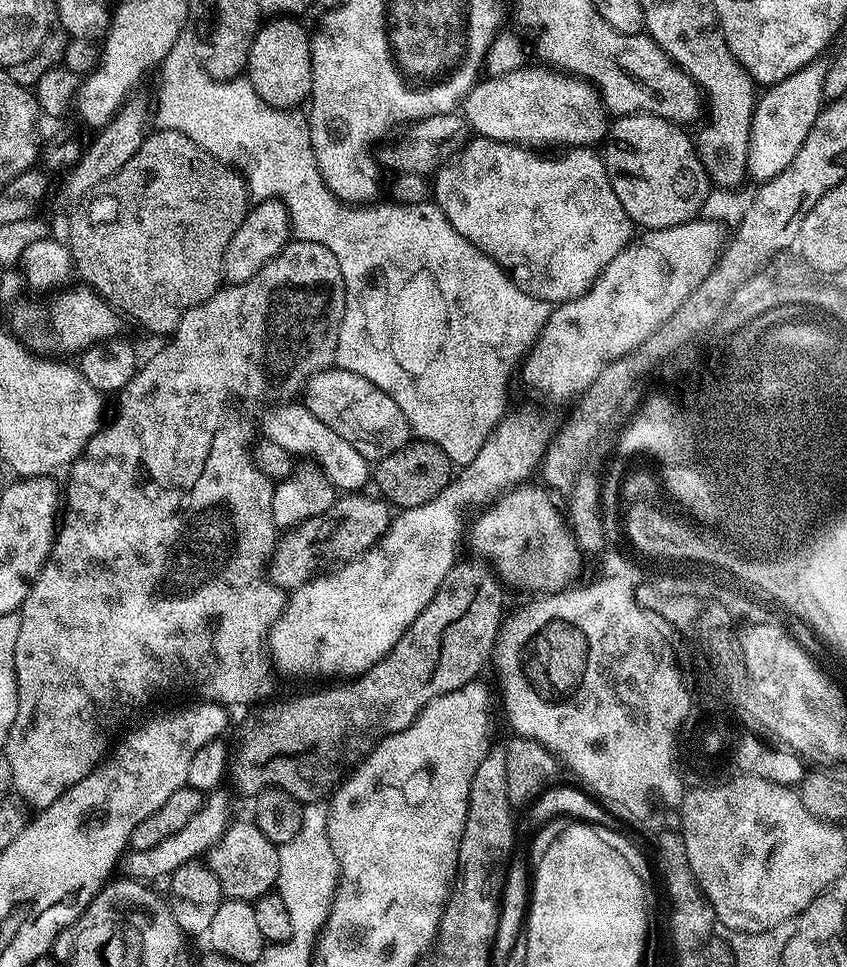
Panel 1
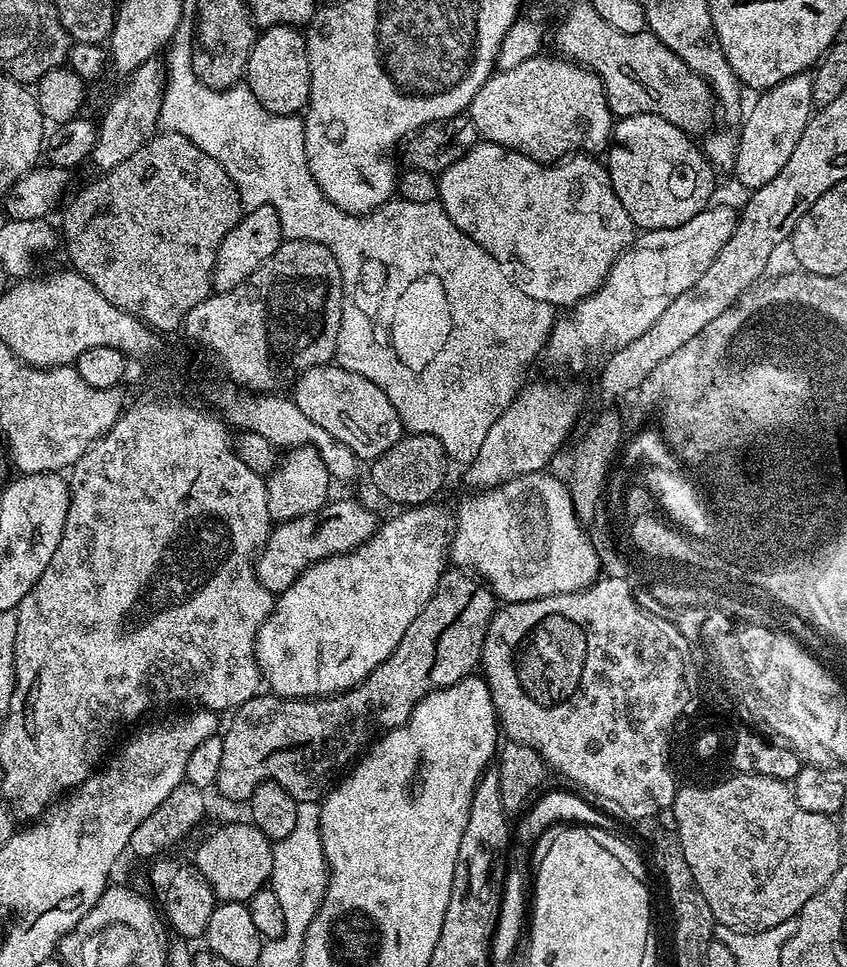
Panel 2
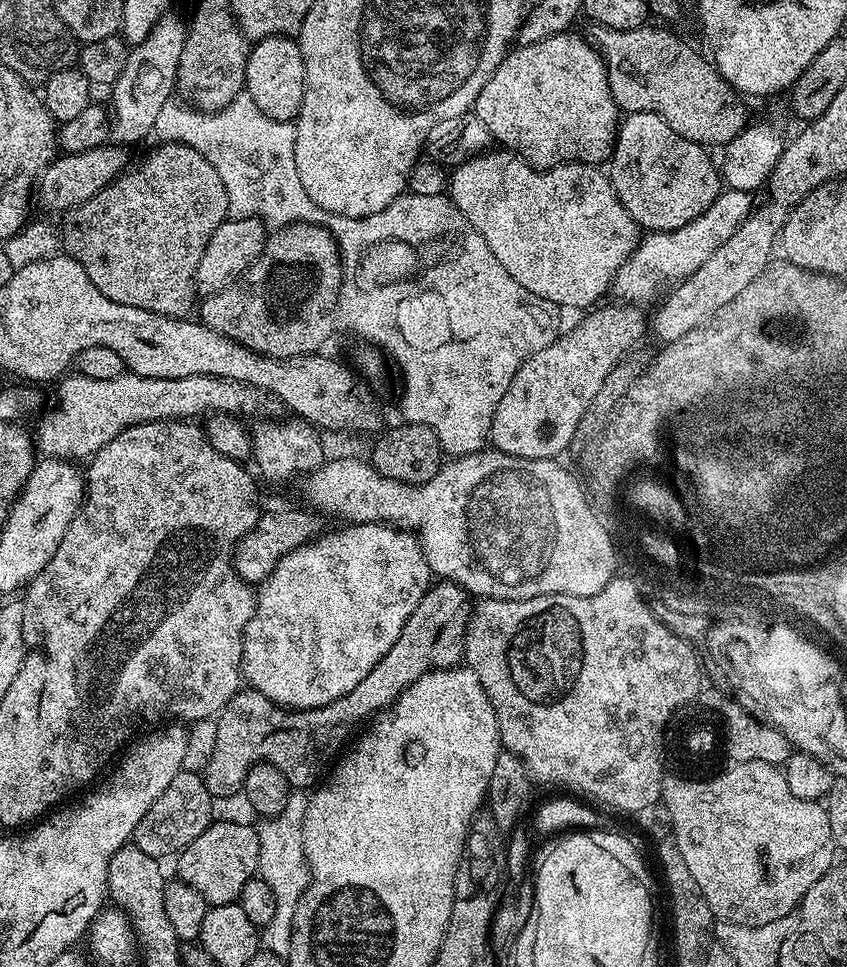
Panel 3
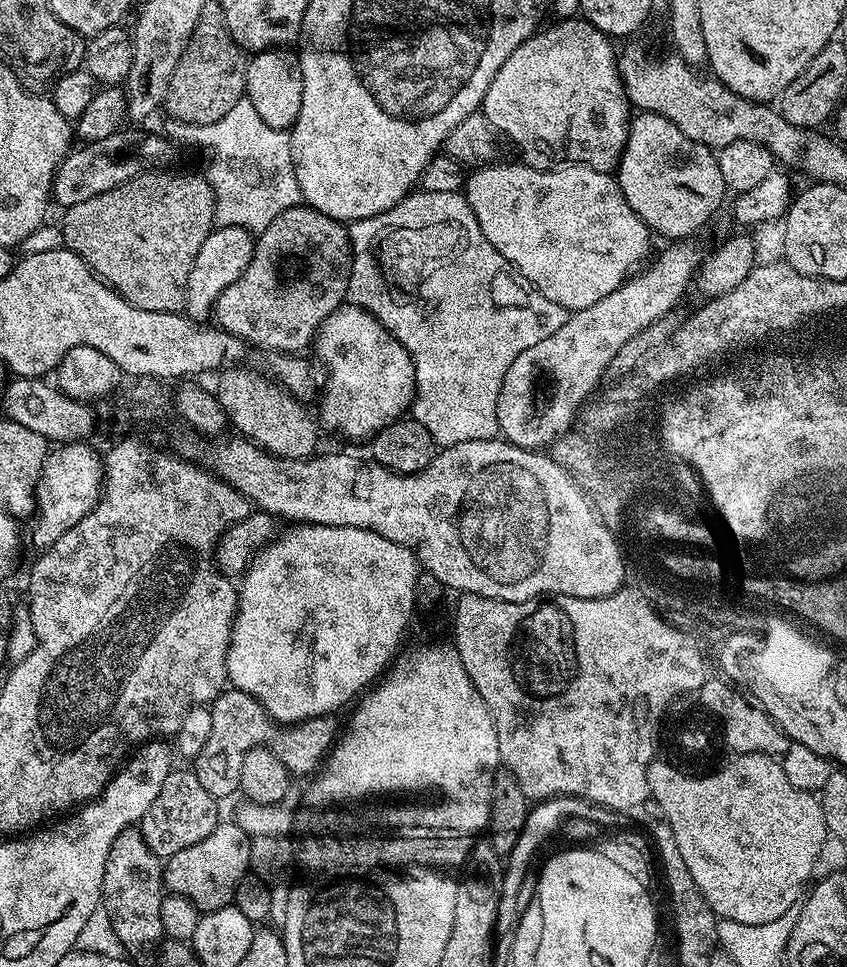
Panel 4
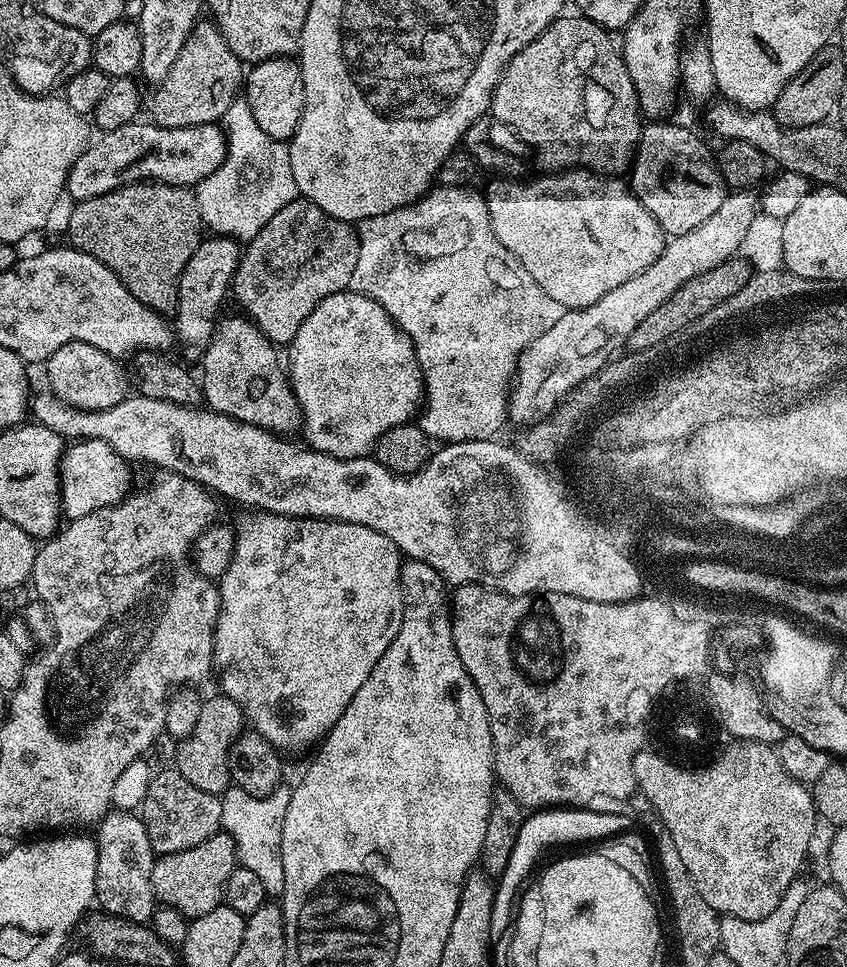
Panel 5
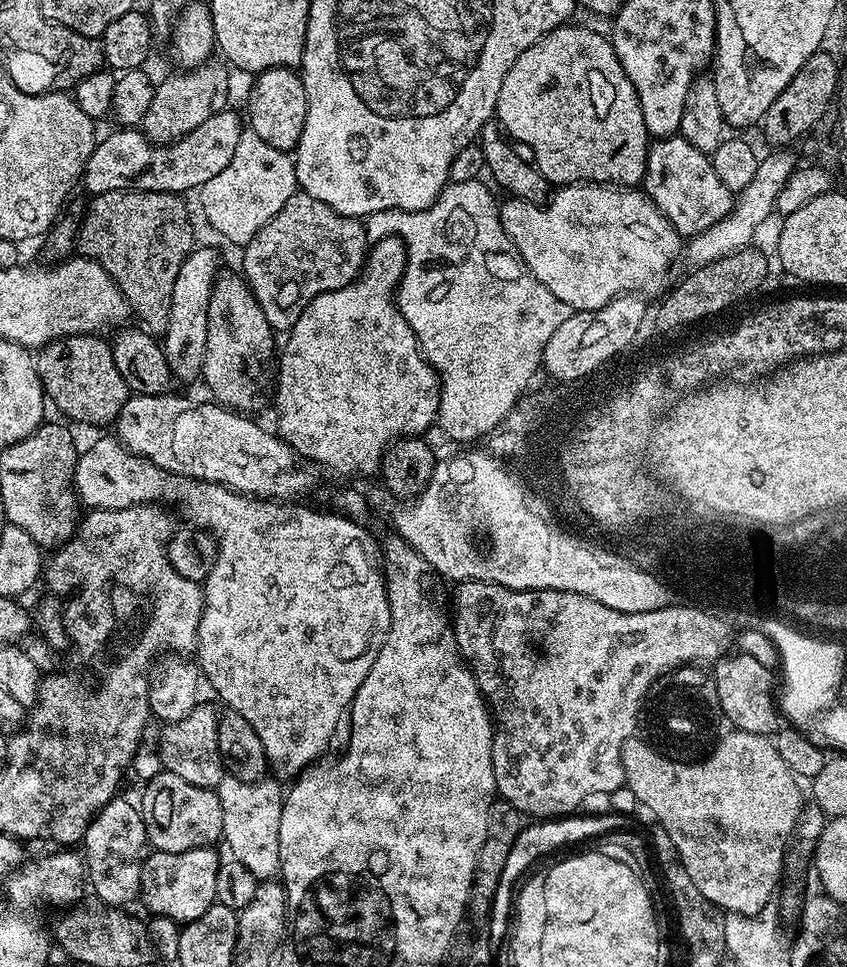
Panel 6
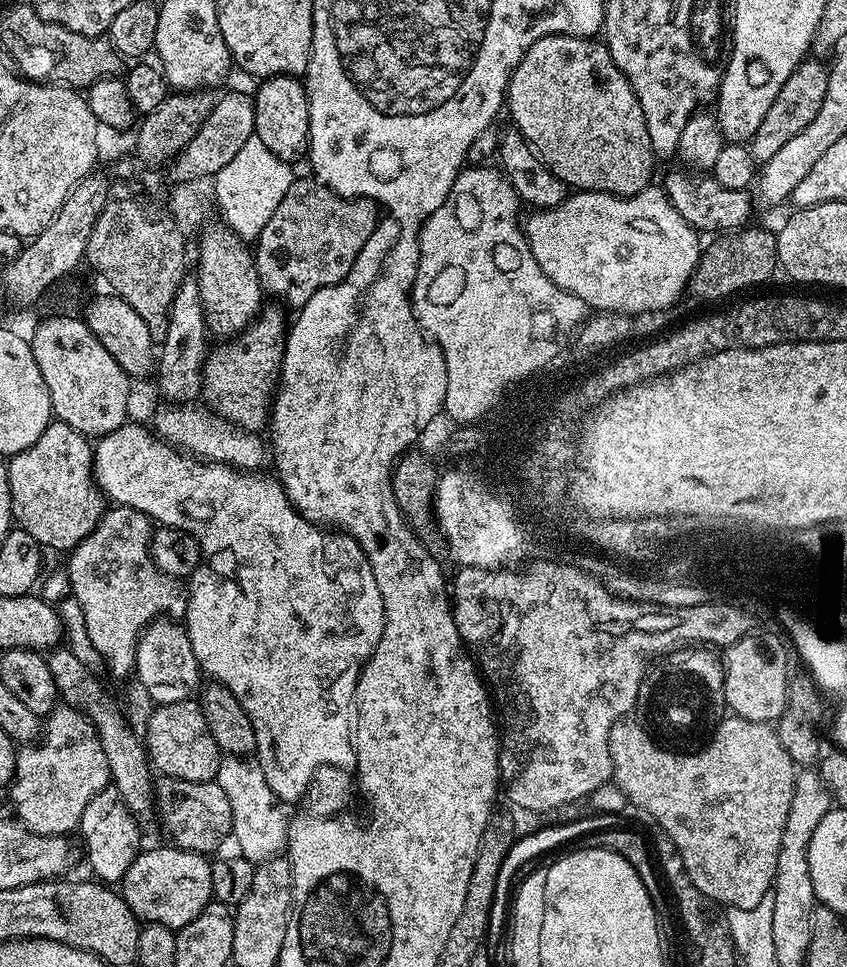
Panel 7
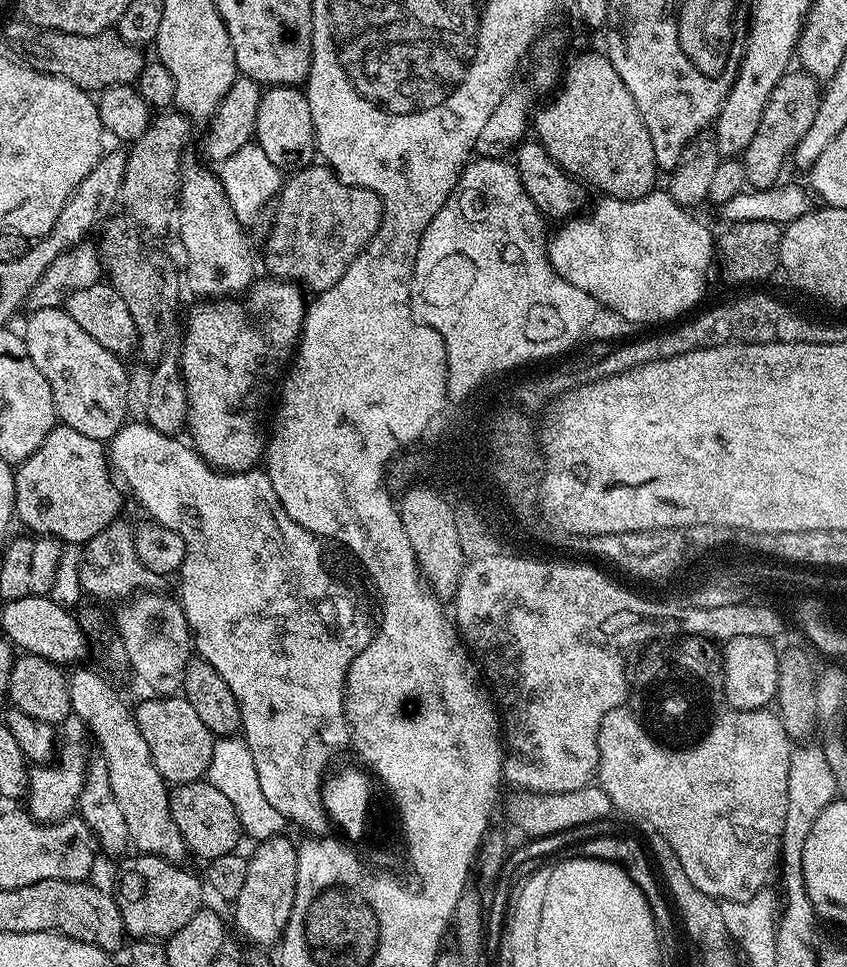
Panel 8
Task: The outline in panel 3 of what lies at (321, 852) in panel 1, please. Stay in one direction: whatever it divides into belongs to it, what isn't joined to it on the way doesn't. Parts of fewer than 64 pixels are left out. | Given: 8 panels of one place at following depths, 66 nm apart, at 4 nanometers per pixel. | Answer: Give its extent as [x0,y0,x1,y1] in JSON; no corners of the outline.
[258,791,309,949]

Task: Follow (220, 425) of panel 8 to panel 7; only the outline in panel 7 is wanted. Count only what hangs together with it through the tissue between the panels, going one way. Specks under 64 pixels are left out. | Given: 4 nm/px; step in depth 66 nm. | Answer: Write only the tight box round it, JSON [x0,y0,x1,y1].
[202,307,286,433]

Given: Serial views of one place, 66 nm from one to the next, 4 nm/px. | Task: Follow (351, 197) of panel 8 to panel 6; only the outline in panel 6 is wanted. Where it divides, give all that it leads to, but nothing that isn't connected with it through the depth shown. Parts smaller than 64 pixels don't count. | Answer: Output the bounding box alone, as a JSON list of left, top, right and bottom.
[242,190,369,334]

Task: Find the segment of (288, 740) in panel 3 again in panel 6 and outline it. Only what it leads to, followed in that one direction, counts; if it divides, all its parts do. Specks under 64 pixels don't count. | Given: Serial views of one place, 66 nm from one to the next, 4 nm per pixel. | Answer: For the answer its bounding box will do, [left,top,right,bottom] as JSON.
[160,702,226,789]

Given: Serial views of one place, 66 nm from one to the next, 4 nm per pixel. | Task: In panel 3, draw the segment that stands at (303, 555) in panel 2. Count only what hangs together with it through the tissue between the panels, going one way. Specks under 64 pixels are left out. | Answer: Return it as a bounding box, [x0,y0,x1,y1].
[232,508,326,586]

